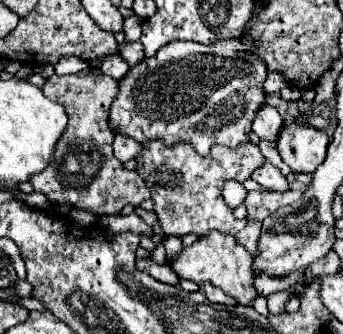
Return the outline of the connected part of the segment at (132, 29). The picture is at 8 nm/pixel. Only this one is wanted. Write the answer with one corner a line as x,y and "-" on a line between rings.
130,16
124,20
125,41
118,45
118,52
126,42
135,42
140,39
142,33
142,20
137,16

